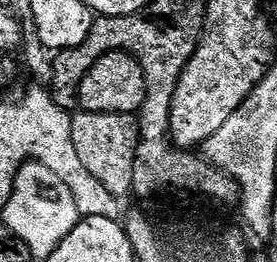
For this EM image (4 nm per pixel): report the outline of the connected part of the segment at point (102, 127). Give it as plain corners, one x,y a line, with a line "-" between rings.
78,111
70,118
72,123
72,147
80,155
80,163
107,191
120,199
131,196
132,163
136,163
136,147
142,134
140,121
132,113
88,113

